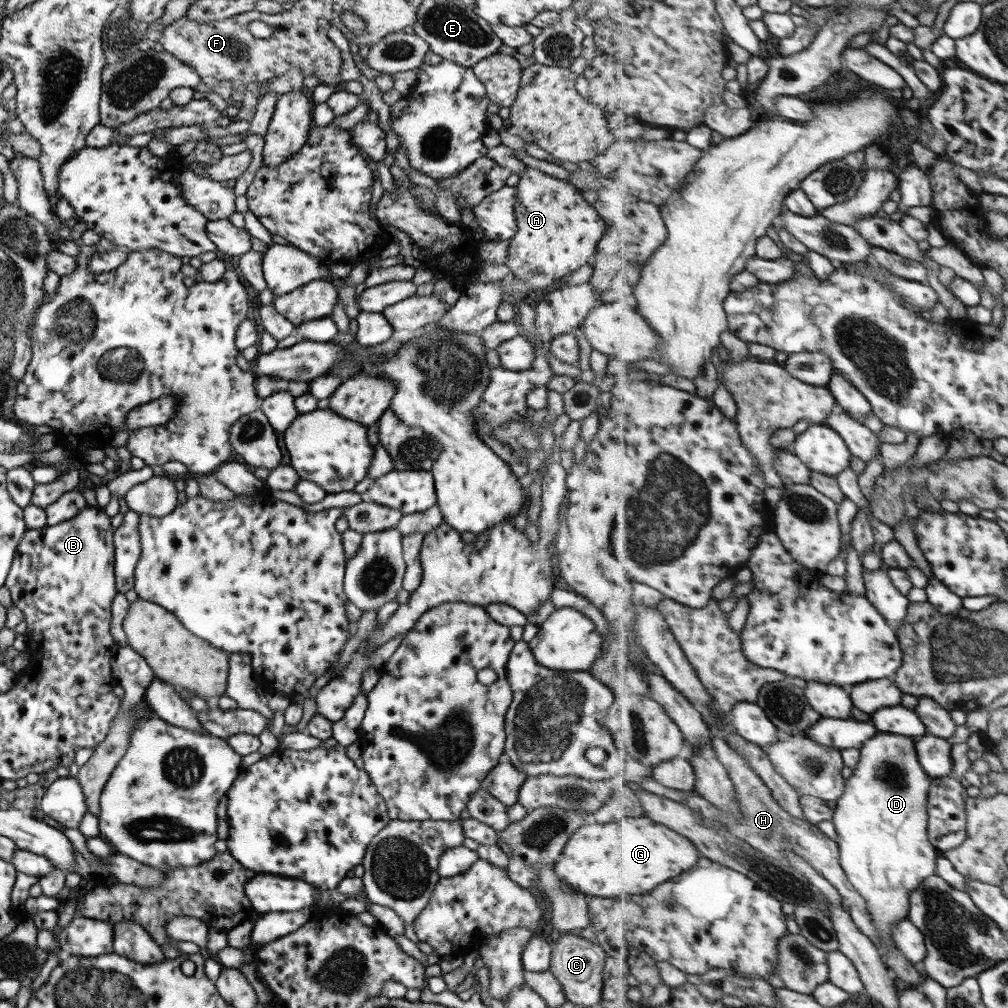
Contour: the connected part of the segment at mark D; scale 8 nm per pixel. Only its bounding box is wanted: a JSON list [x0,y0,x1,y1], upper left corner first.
[833,733,941,942]

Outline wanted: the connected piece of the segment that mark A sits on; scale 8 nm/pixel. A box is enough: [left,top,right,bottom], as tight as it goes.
[504,166,608,290]

